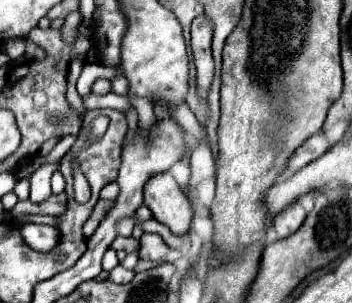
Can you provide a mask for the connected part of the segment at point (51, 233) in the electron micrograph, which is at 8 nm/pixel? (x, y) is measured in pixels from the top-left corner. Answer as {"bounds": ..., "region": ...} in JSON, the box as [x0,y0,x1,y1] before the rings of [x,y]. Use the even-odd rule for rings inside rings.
{"bounds":[20,224,60,252],"region":[[[24,224],[20,228],[20,234],[24,242],[38,252],[50,252],[60,242],[60,232],[52,226],[42,226],[42,224]]]}

